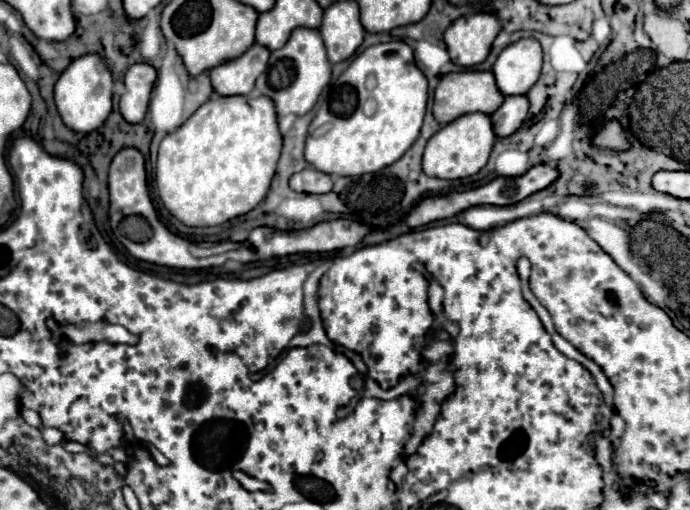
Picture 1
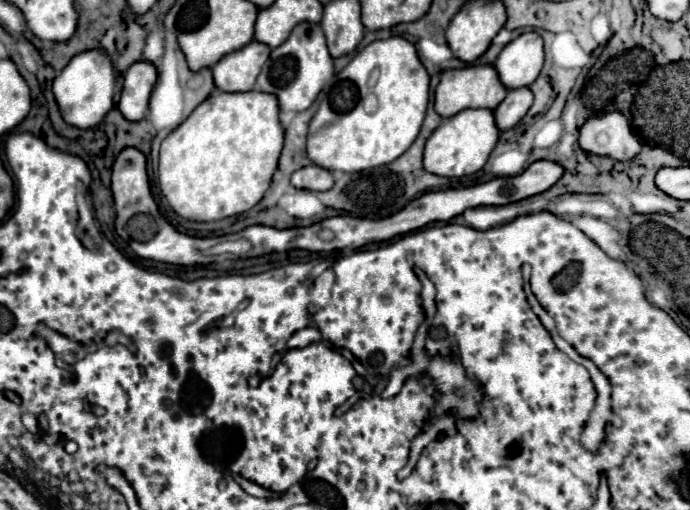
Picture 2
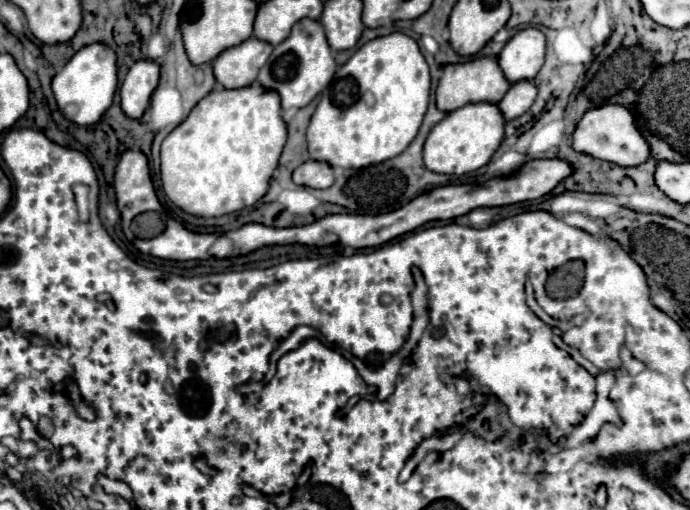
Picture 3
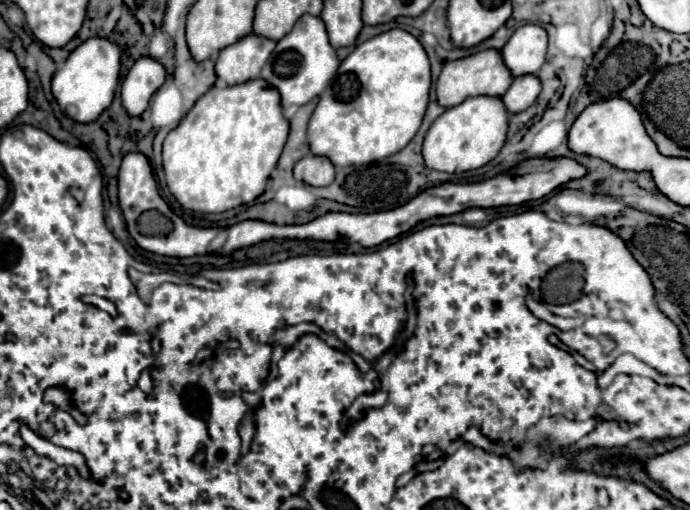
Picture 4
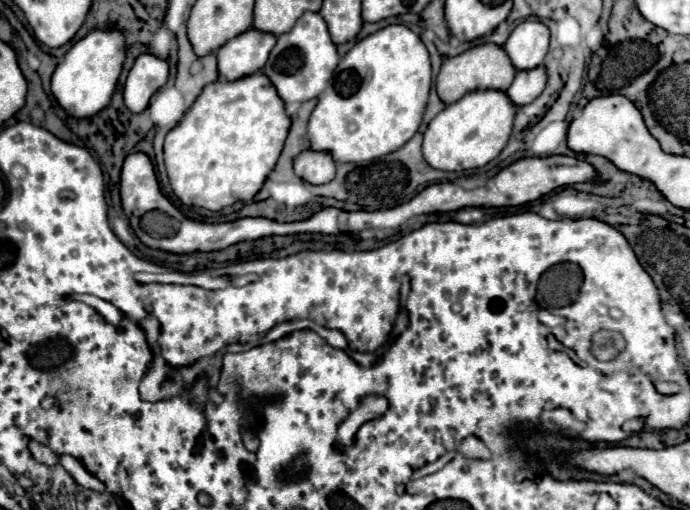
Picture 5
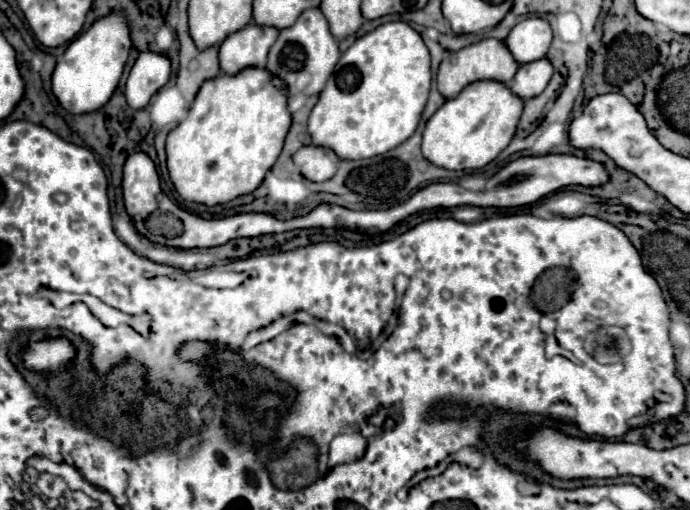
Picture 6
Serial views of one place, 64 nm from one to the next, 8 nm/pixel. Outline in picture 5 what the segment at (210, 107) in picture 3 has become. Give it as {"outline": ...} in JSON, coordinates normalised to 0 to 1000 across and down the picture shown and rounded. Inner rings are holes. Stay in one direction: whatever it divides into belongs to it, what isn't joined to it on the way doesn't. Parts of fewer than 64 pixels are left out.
{"outline":[[[380,141],[374,145],[362,145],[362,149],[354,149],[354,153],[345,153],[339,161],[333,157],[313,157],[301,169],[296,169],[296,176],[290,180],[290,188],[284,192],[284,200],[278,204],[278,212],[270,220],[270,227],[264,231],[264,239],[249,251],[241,267],[241,278],[238,278],[238,318],[241,318],[241,337],[243,337],[243,353],[246,353],[246,365],[252,373],[252,380],[270,400],[270,404],[287,404],[287,408],[299,408],[299,412],[319,412],[325,404],[333,404],[345,392],[362,392],[383,361],[386,345],[391,341],[391,333],[397,329],[406,298],[409,298],[409,286],[412,286],[412,275],[414,275],[414,263],[417,263],[417,251],[420,251],[420,227],[414,224],[412,216],[412,200],[406,196],[397,165],[388,157],[388,149],[383,149]]]}

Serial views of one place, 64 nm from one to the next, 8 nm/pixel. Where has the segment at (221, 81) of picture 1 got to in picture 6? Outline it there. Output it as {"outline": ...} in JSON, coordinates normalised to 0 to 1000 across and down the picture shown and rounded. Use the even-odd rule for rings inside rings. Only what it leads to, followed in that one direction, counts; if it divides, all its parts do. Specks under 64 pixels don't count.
{"outline":[[[362,43],[345,63],[333,67],[319,90],[319,133],[328,145],[342,145],[357,129],[383,129],[388,94],[400,82],[403,59],[394,51],[377,51]]]}

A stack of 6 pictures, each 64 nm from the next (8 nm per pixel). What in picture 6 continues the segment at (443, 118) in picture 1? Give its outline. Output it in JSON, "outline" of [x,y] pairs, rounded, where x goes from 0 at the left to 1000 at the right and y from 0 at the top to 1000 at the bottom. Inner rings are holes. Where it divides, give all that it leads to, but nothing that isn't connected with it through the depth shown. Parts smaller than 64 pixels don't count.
{"outline":[[[701,75],[696,82],[687,82],[681,90],[672,90],[672,94],[661,98],[661,102],[652,102],[638,122],[632,161],[635,161],[635,176],[643,192],[658,192],[675,165],[681,165],[687,157],[716,153],[716,157],[725,157],[725,161],[739,161],[751,133],[754,133],[754,125],[748,122],[748,114],[742,110],[742,102],[736,98],[736,90],[728,78]]]}

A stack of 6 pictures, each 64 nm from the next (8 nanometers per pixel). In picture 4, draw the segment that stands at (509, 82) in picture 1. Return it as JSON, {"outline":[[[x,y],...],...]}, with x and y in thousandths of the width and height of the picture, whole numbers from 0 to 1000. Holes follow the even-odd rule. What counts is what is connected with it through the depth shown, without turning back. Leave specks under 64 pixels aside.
{"outline":[[[757,47],[730,86],[728,114],[742,149],[777,145],[791,114],[794,67],[783,47]]]}

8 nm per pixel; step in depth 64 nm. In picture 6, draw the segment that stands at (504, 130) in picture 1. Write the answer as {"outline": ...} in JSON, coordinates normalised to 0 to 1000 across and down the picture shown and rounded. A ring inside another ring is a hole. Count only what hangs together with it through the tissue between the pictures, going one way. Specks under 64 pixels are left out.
{"outline":[[[783,114],[783,118],[774,118],[774,122],[765,122],[765,125],[757,125],[748,141],[748,149],[742,153],[742,180],[748,180],[754,192],[765,196],[771,188],[780,188],[791,165],[797,161],[803,145],[803,129],[794,114]]]}

